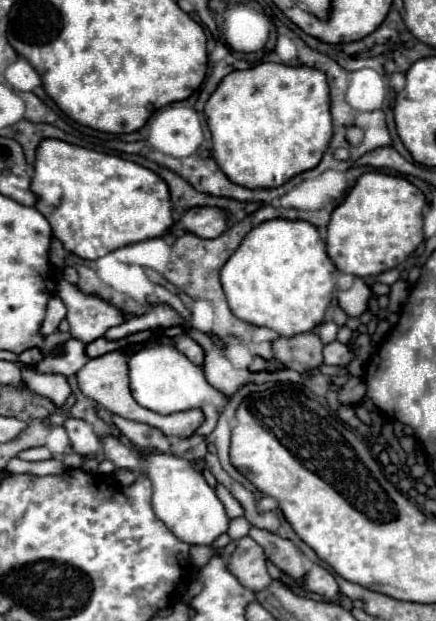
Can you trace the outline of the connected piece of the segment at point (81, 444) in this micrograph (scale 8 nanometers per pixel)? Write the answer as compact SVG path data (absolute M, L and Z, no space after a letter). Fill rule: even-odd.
M66 418L64 428L72 440L74 450L80 456L94 456L100 450L100 438L92 430L92 426L80 418Z

